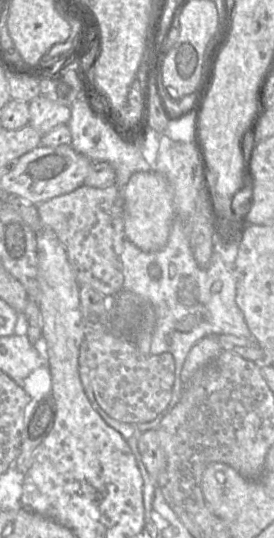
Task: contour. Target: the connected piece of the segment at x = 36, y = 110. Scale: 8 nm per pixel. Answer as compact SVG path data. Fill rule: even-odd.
M43 95L29 102L29 125L42 136L60 125L65 125L71 118L71 108L55 103Z

